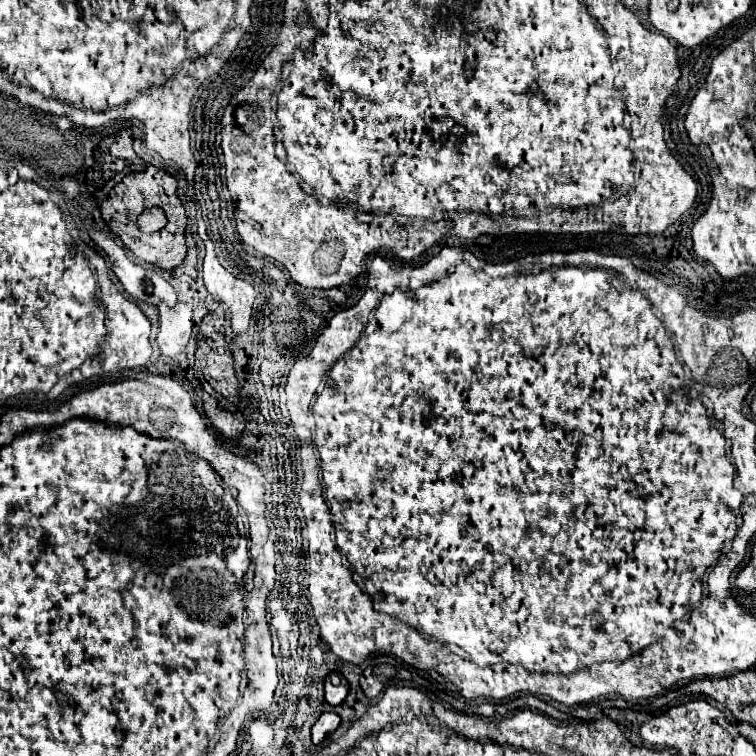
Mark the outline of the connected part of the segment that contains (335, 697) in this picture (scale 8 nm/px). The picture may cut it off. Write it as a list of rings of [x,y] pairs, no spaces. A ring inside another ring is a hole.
[[[339,671],[329,673],[325,679],[325,701],[329,705],[339,705],[347,697],[347,693],[349,693],[347,679]]]

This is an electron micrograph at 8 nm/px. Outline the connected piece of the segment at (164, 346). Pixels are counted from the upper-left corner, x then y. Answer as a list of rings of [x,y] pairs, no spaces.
[[[165,303],[159,305],[159,335],[157,345],[161,355],[177,357],[185,351],[187,341],[193,329],[193,313],[189,303],[177,303],[169,307]]]

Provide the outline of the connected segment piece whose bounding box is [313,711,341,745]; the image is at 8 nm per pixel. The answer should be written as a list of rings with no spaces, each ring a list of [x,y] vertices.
[[[321,713],[321,717],[317,719],[317,723],[313,725],[313,743],[321,743],[327,735],[331,735],[337,727],[339,727],[341,717],[337,713]]]

